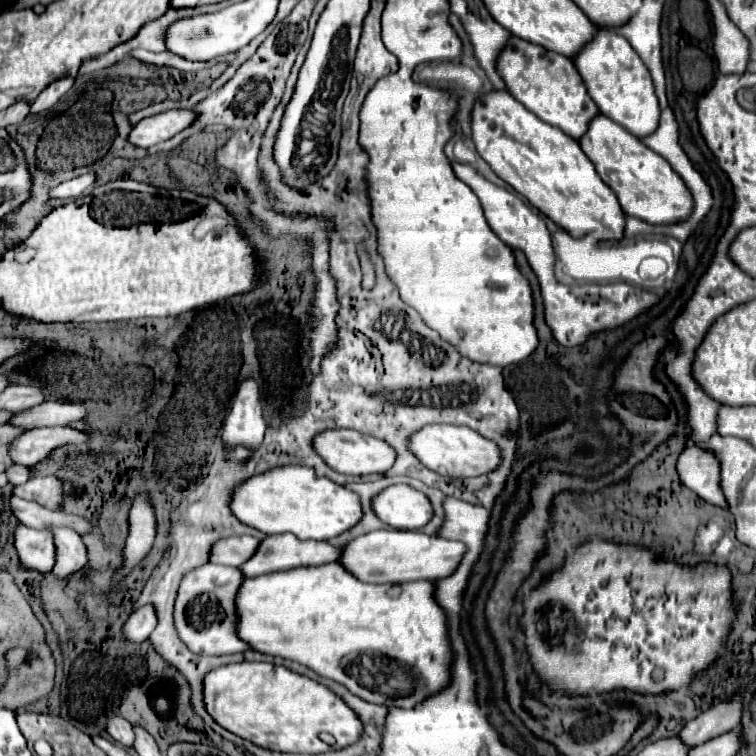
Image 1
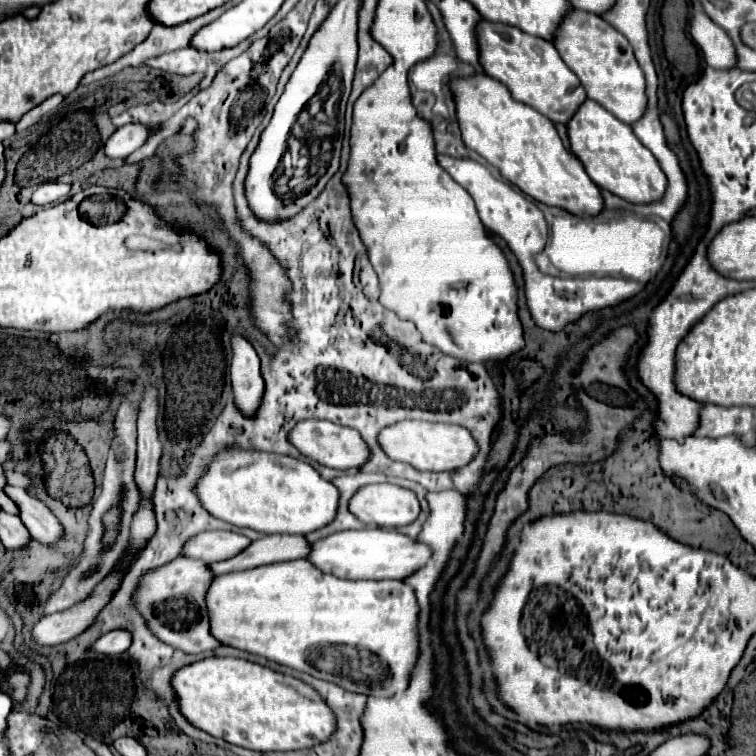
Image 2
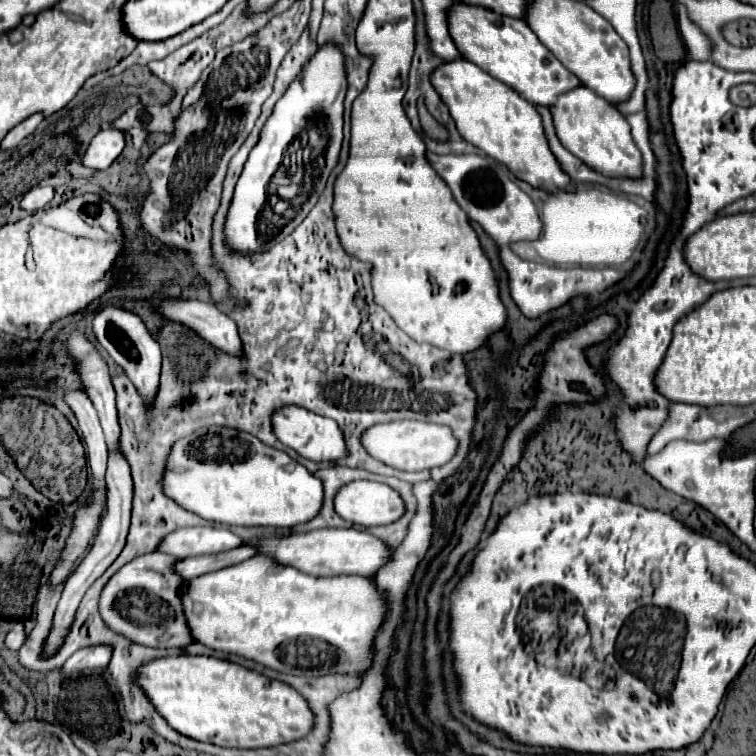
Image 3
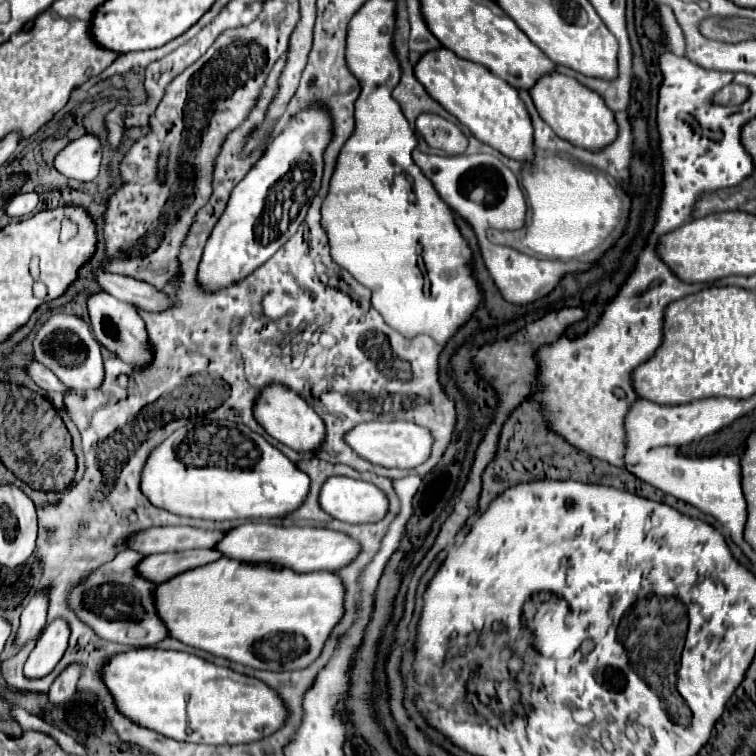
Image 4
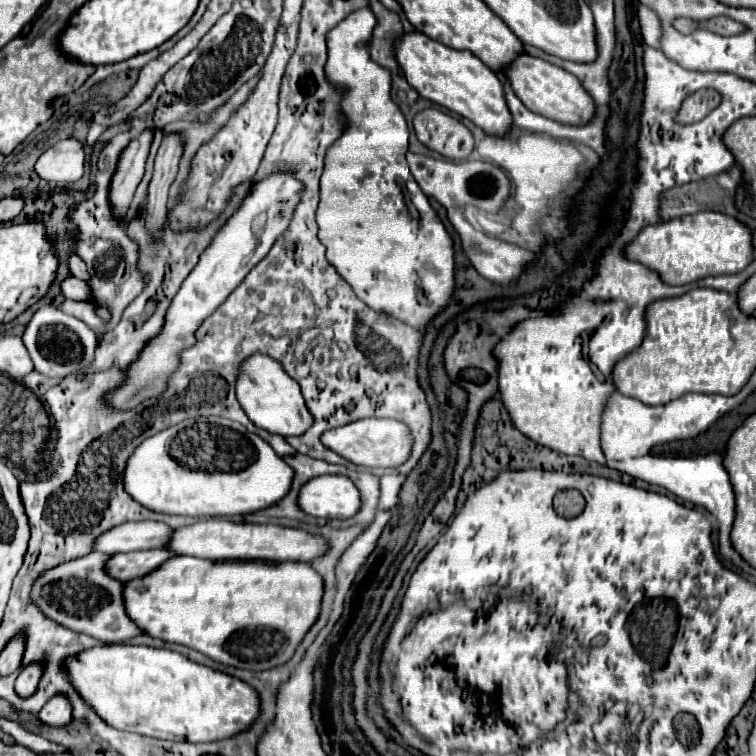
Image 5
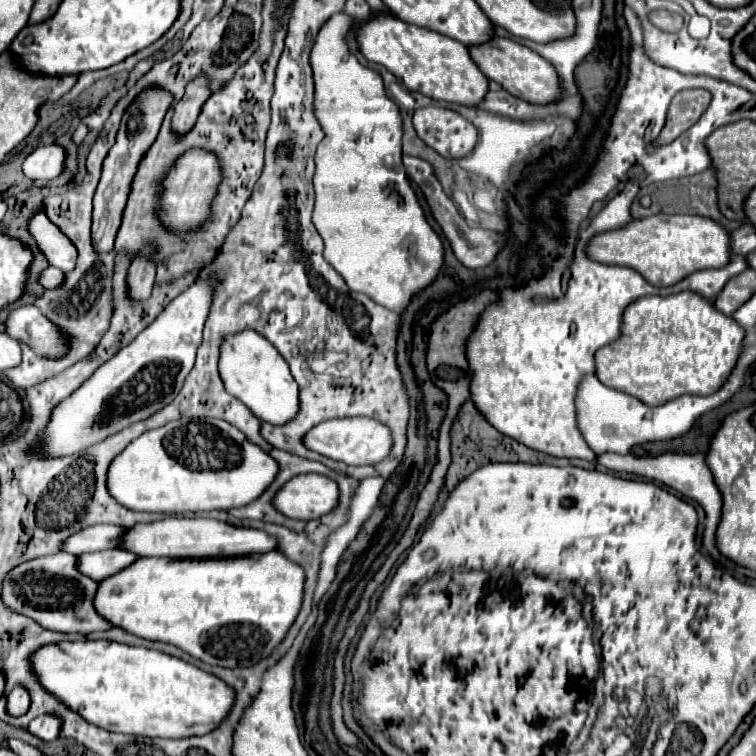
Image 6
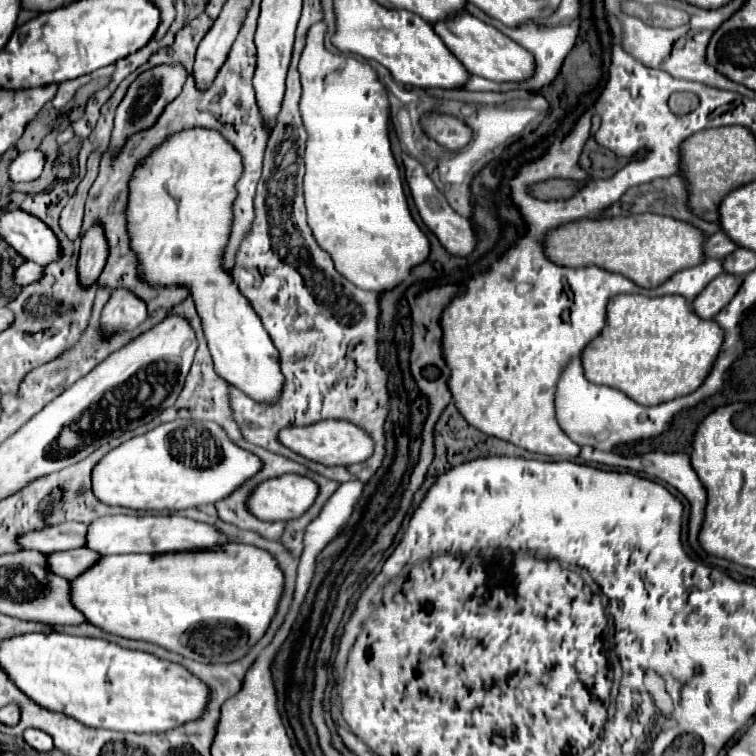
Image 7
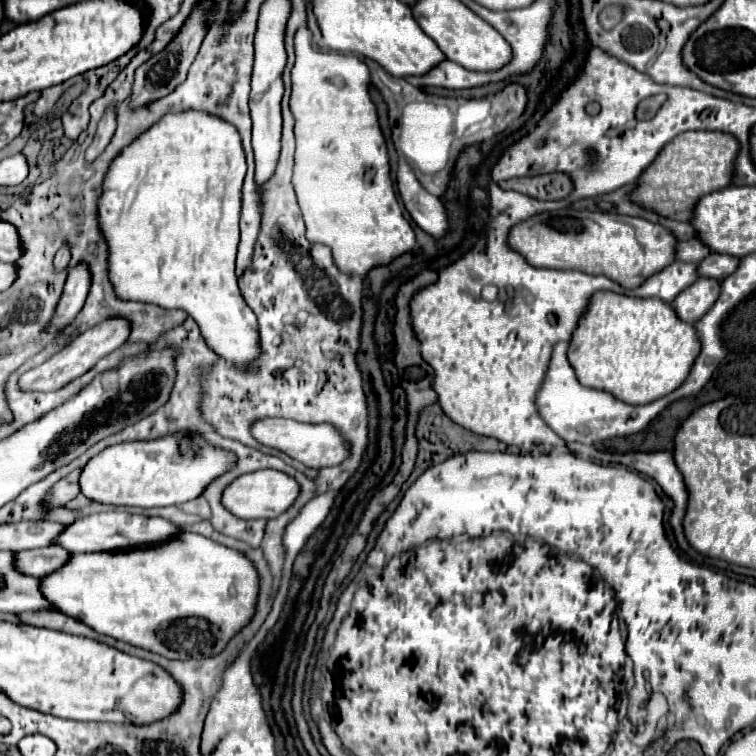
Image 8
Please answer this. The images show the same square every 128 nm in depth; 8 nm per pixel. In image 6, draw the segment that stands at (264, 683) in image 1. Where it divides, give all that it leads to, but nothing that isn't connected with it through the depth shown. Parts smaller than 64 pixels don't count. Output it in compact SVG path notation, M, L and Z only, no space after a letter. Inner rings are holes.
M74 640L40 646L30 654L30 668L42 688L98 728L148 738L190 738L212 732L228 714L234 690L220 678L164 652L126 646L108 640Z

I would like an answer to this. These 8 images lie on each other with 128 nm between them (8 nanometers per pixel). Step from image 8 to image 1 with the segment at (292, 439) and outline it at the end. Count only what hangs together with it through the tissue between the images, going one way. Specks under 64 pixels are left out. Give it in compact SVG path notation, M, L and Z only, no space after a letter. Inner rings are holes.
M428 424L410 436L408 450L432 472L438 472L442 476L452 476L452 478L480 476L494 470L500 464L498 446L492 444L492 440L486 440L484 436L480 436L478 432L466 426ZM460 470L464 470L464 474Z

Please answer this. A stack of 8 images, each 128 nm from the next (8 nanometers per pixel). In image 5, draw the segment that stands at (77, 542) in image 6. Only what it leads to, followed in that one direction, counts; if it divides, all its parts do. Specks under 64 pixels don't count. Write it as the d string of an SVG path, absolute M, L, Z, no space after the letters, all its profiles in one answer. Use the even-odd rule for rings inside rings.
M124 522L104 532L104 536L98 536L94 550L112 556L118 552L162 548L170 534L172 528L162 522Z

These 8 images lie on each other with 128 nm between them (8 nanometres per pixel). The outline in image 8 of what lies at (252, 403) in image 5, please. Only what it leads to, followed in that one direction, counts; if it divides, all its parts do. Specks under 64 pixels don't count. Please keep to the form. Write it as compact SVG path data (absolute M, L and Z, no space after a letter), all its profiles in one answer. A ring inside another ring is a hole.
M188 110L160 118L134 144L120 150L120 156L108 166L98 204L100 232L108 240L108 280L114 294L122 300L188 312L200 326L208 346L242 368L260 354L256 316L242 300L234 274L244 176L246 160L236 126L220 116Z

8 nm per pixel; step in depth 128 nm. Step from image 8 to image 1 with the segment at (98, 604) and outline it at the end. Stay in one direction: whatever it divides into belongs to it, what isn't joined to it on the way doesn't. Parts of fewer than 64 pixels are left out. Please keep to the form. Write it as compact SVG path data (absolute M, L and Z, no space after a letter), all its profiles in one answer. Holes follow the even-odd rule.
M320 564L320 568L292 568L292 572L270 572L268 576L244 578L240 592L236 592L236 614L240 616L236 632L240 640L244 640L252 650L300 662L318 676L344 684L350 692L368 702L414 708L414 704L430 694L436 694L450 682L448 670L452 662L452 648L446 636L446 616L444 610L436 604L434 586L428 580L408 584L366 584L340 568L340 564ZM396 664L404 666L408 672L408 694L392 692L398 674Z

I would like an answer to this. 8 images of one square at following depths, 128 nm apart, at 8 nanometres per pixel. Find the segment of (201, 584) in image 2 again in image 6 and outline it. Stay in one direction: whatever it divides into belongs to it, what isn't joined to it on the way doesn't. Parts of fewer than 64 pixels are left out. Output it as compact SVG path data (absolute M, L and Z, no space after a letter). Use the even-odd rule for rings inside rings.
M58 552L22 562L16 568L12 568L12 572L8 572L8 576L2 582L2 600L14 612L20 612L36 620L48 630L88 634L88 632L102 632L112 628L112 624L108 624L94 610L92 600L96 588L98 588L96 580L76 570L76 556Z

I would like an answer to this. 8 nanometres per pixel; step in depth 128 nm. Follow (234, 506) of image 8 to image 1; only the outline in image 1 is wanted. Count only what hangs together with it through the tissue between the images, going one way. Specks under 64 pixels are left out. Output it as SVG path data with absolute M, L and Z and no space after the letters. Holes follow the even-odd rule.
M396 484L378 492L372 510L380 522L398 530L422 528L432 518L430 500L408 484Z

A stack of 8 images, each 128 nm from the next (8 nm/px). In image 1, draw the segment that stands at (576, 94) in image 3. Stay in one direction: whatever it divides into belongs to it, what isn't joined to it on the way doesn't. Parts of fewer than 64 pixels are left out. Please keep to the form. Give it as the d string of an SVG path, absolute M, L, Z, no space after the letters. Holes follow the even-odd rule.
M596 114L596 118L590 120L588 134L584 134L578 144L592 160L604 184L612 188L626 214L650 224L670 224L688 218L692 212L692 196L682 178L670 168L670 164L604 114Z

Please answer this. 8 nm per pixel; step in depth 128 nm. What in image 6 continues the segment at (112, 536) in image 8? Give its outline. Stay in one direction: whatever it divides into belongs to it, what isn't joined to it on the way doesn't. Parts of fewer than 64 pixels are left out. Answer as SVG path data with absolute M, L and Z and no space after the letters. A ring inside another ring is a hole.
M164 518L148 524L134 524L126 528L118 542L120 550L136 556L166 556L166 558L228 558L248 556L256 552L276 550L276 540L262 530L238 528L212 518Z

